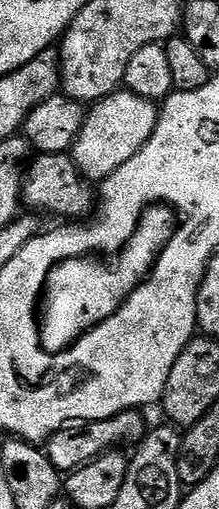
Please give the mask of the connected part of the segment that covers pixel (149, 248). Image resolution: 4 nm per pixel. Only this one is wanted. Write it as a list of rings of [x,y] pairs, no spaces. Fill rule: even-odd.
[[[156,199],[150,201],[152,207],[156,205],[156,211],[148,205],[148,209],[145,210],[146,219],[141,219],[142,227],[136,227],[138,235],[133,235],[134,241],[130,241],[130,245],[116,249],[90,247],[86,251],[60,257],[48,267],[32,305],[32,323],[38,347],[42,347],[44,355],[62,357],[64,353],[70,353],[88,335],[96,333],[102,325],[112,321],[128,305],[128,301],[152,281],[142,279],[140,271],[144,271],[150,265],[156,253],[166,253],[188,223],[188,213],[168,213],[168,199]],[[116,251],[122,251],[118,253],[122,257],[114,259]],[[110,259],[114,259],[114,263]]]

